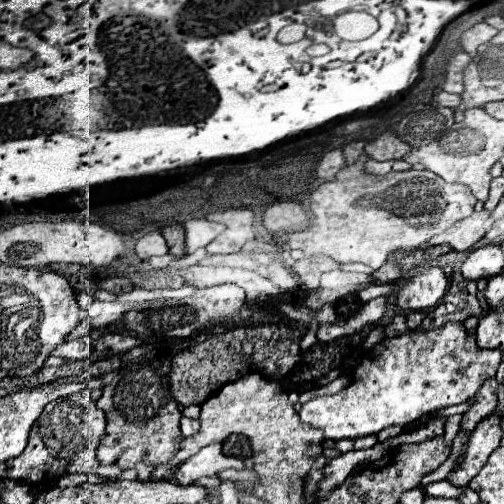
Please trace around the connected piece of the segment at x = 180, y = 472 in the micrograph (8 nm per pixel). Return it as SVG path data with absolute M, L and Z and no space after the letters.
M211 443L175 469L175 481L179 485L191 485L201 477L215 477L221 469L227 469L227 467L245 469L239 457L231 457L223 453L221 443Z

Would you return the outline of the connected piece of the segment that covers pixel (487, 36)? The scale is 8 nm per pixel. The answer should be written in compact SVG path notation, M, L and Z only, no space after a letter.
M477 23L473 25L471 29L467 29L463 35L461 35L461 47L471 55L475 57L477 55L477 47L491 41L493 35L497 33L497 29L489 27L487 23Z

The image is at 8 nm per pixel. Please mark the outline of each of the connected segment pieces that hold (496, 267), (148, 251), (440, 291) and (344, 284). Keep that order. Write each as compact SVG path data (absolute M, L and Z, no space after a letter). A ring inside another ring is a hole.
M497 243L475 247L461 265L461 273L469 281L477 281L481 275L497 275L503 271L503 253Z
M151 231L151 233L145 233L137 245L135 245L135 253L139 259L151 259L153 255L165 255L169 253L169 247L163 239L163 235L159 231Z
M427 267L411 277L395 295L395 305L403 311L427 311L435 307L447 291L447 277L439 267Z
M341 269L323 273L319 279L319 289L307 291L305 297L305 305L309 309L319 309L325 301L327 303L335 303L337 299L353 293L353 291L361 291L363 287L367 287L371 283L369 275L363 273L347 273Z

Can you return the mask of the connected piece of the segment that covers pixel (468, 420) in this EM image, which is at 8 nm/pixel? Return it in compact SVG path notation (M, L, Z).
M495 377L487 379L487 381L483 383L483 387L477 391L477 395L473 397L473 403L471 403L469 411L463 415L461 431L465 433L465 441L463 441L463 449L461 449L459 457L457 457L457 465L459 465L459 463L463 461L463 457L465 457L467 439L469 439L469 435L471 435L471 431L475 429L475 425L477 425L481 419L485 419L487 415L495 413L495 409L497 409L497 385L499 385L499 383L497 383Z

